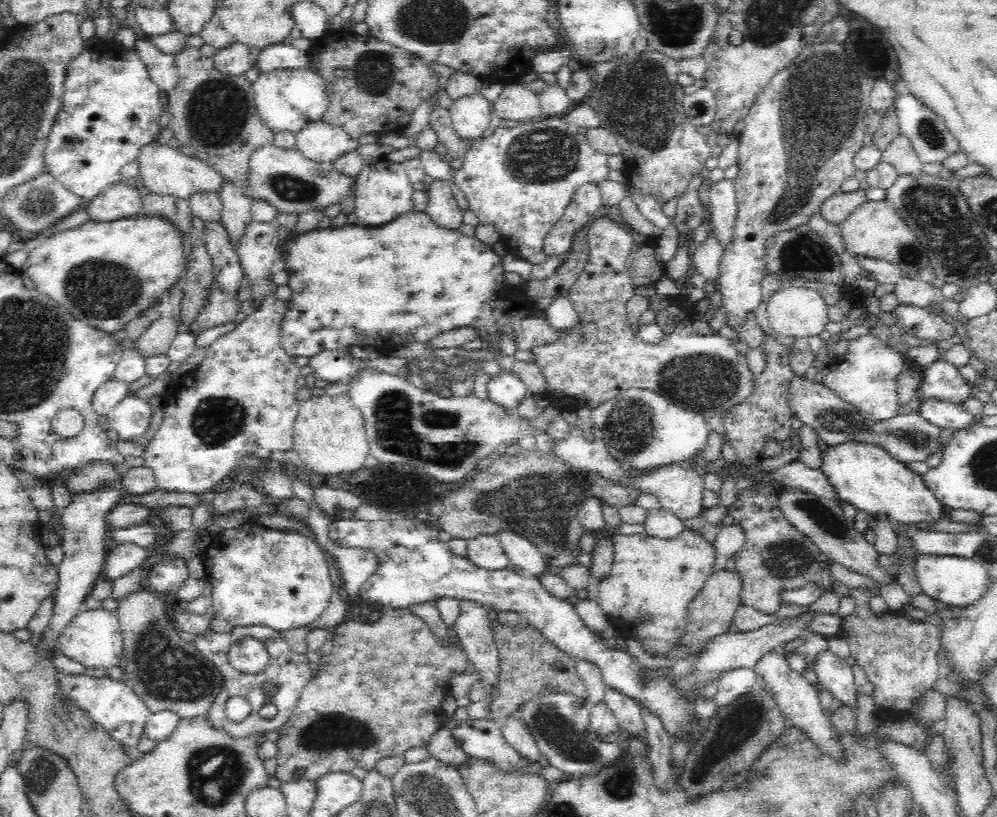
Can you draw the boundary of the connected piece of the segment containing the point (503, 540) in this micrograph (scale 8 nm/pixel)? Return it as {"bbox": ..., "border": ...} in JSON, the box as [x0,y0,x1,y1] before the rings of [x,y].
{"bbox":[499,532,550,582],"border":[[[504,532],[499,534],[501,547],[504,549],[508,562],[520,569],[518,574],[532,577],[538,582],[549,572],[550,566],[544,560],[542,553],[526,538],[514,533]]]}

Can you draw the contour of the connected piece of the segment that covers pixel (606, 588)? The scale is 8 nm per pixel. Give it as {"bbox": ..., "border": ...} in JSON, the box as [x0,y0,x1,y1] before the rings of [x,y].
{"bbox":[593,528,715,656],"border":[[[688,528],[671,541],[651,537],[646,531],[614,535],[612,540],[613,569],[598,584],[593,599],[608,616],[620,620],[619,635],[639,640],[653,656],[669,655],[673,640],[684,626],[686,606],[713,573],[715,549],[698,532]]]}

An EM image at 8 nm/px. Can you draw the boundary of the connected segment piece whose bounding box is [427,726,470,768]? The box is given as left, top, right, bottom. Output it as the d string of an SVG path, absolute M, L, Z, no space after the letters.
M446 726L438 729L431 736L430 742L427 744L427 751L434 758L457 768L470 760L469 754L462 750L451 729Z

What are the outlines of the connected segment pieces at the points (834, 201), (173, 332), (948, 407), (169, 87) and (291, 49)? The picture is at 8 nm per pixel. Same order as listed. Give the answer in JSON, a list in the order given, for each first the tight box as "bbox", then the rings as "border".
[{"bbox":[819,189,869,224],"border":[[[857,189],[852,192],[838,191],[824,201],[820,206],[819,213],[828,221],[834,224],[841,223],[848,218],[852,211],[862,206],[869,199],[864,189]]]},{"bbox":[134,317,177,359],"border":[[[159,317],[140,332],[134,341],[134,350],[143,359],[152,355],[167,355],[177,334],[177,325],[172,318]]]},{"bbox":[918,398,980,430],"border":[[[934,398],[922,400],[918,411],[926,420],[941,429],[960,430],[980,423],[978,416],[973,416],[964,410],[960,403],[944,402]]]},{"bbox":[135,35,180,96],"border":[[[146,35],[138,38],[135,45],[138,46],[139,53],[143,57],[152,82],[159,86],[165,96],[170,96],[170,94],[175,92],[180,80],[176,72],[175,60],[156,53],[156,49],[152,49],[152,45],[148,45],[148,41],[145,38]]]},{"bbox":[256,42,311,72],"border":[[[280,42],[263,49],[257,58],[256,68],[261,72],[268,70],[296,70],[311,64],[310,51],[298,50],[288,42]]]}]

